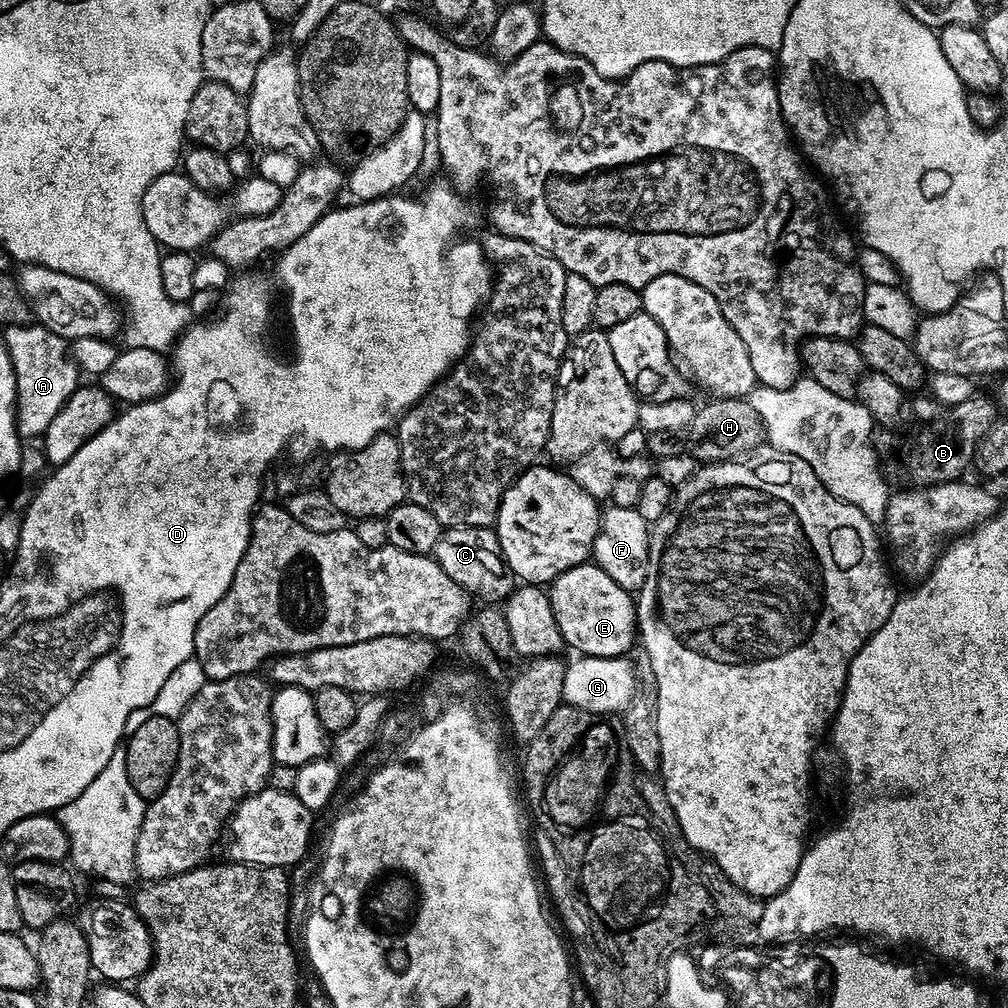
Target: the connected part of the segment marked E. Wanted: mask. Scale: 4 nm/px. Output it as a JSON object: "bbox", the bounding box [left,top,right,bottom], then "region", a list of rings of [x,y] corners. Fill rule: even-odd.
{"bbox":[546,562,638,656],"region":[[[585,562],[574,566],[570,570],[566,570],[562,574],[558,574],[558,578],[547,585],[546,591],[550,598],[550,610],[554,610],[554,622],[558,622],[558,630],[562,630],[562,638],[565,645],[569,649],[577,648],[575,651],[582,656],[624,656],[632,648],[632,643],[638,640],[638,621],[636,618],[636,600],[633,593],[627,592],[622,586],[618,586],[618,582],[614,582],[614,578],[610,578],[610,574],[606,574],[606,570],[602,570],[594,562]]]}

